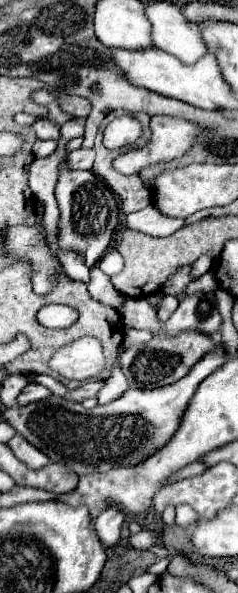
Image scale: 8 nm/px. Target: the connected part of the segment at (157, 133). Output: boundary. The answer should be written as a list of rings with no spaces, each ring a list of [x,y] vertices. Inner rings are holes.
[[[165,115],[151,117],[149,143],[141,149],[129,149],[127,153],[121,153],[113,161],[113,165],[119,173],[133,175],[147,165],[177,159],[189,151],[189,147],[193,145],[199,133],[201,133],[201,127],[185,119],[175,119]]]

